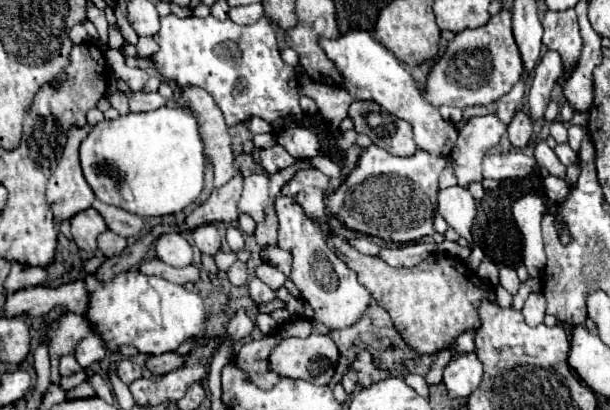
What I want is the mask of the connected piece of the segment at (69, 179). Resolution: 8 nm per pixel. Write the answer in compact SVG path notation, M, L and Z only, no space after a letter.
M73 125L67 131L67 145L65 145L63 157L59 159L59 165L57 165L57 169L53 171L53 175L51 175L49 183L47 183L47 201L49 201L49 207L51 207L57 223L63 221L63 219L71 219L71 215L75 215L79 211L89 209L93 205L93 201L95 201L95 195L93 195L89 183L85 181L81 165L79 165L79 145L89 135L89 131L91 131L91 125L83 125L83 127Z

